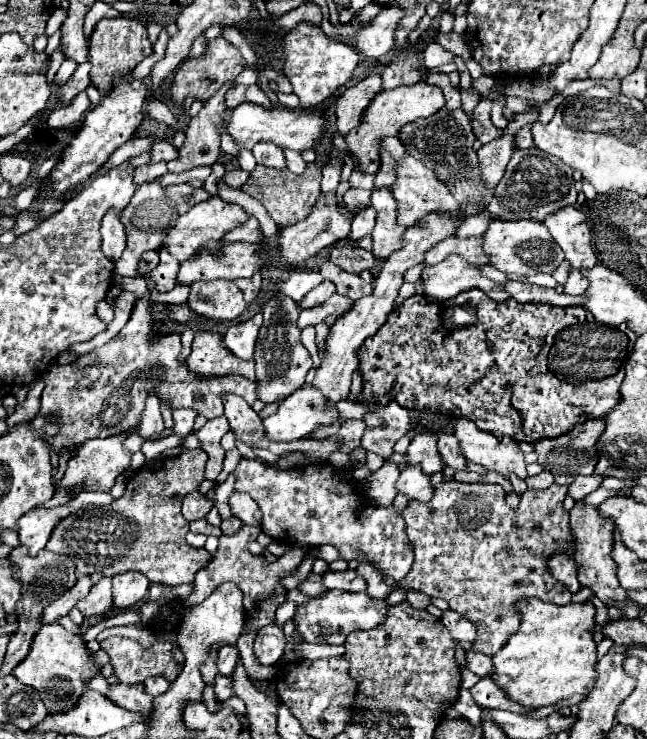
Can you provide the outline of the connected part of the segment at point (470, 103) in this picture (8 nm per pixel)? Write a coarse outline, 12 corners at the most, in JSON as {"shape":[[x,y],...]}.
{"shape":[[474,89],[461,91],[462,107],[473,110],[481,96]]}

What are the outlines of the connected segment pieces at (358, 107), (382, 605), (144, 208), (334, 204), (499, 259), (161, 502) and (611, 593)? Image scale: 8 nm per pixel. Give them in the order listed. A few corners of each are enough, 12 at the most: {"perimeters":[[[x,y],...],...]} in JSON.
{"perimeters":[[[381,74],[347,88],[337,100],[337,132],[359,126],[371,96],[381,90]],[[329,590],[297,608],[305,642],[343,644],[379,628],[387,602]],[[141,184],[123,210],[119,276],[137,278],[143,252],[161,250],[179,214],[165,188]],[[321,192],[311,216],[281,230],[279,252],[297,264],[347,238],[355,212]],[[535,220],[489,224],[491,266],[551,274],[561,248]],[[203,450],[147,462],[107,516],[67,516],[45,548],[79,578],[193,584],[181,500]],[[581,500],[571,510],[579,584],[629,600],[611,560],[613,524]]]}

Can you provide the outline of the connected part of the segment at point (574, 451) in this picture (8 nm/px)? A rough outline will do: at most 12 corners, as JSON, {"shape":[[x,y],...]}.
{"shape":[[603,420],[535,442],[551,474],[591,476]]}

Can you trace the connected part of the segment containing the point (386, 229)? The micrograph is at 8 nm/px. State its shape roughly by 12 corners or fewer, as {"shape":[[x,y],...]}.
{"shape":[[389,188],[373,190],[377,210],[373,254],[387,258],[403,246],[397,202]]}

